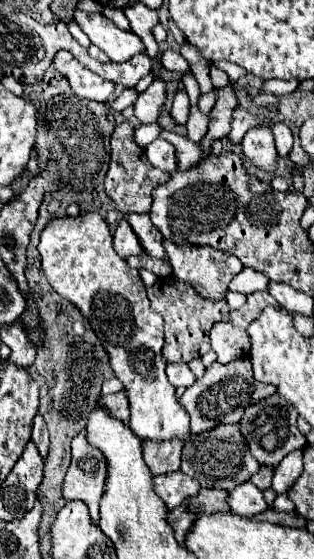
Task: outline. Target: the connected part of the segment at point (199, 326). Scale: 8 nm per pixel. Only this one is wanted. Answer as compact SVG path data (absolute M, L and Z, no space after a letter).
M160 278L152 288L148 288L148 298L152 302L152 310L164 318L166 344L162 352L166 362L190 362L204 356L210 350L210 328L216 322L226 322L226 318L230 318L230 308L226 302L208 302L200 298L186 282L178 282L176 278Z

